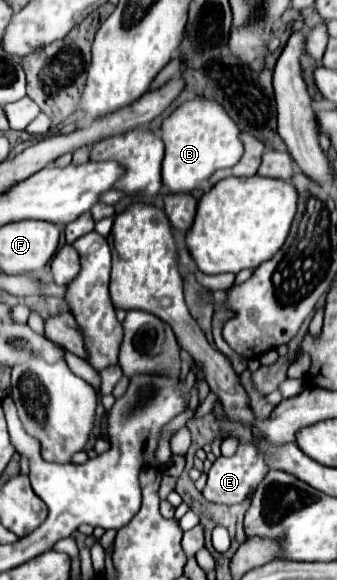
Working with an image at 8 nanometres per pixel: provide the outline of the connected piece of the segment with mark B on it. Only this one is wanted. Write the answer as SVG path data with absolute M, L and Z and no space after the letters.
M185 101L163 123L161 139L165 143L163 185L171 193L191 193L201 181L207 181L217 169L233 167L243 155L239 127L217 101Z

